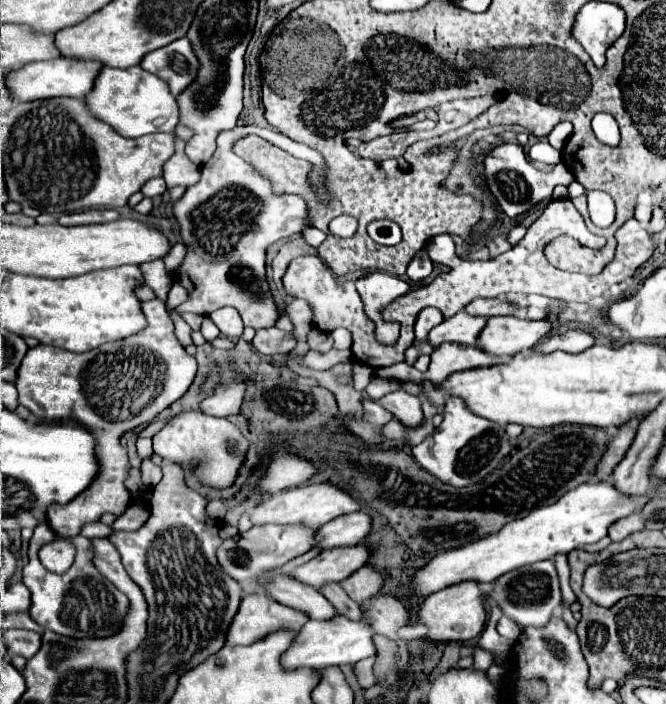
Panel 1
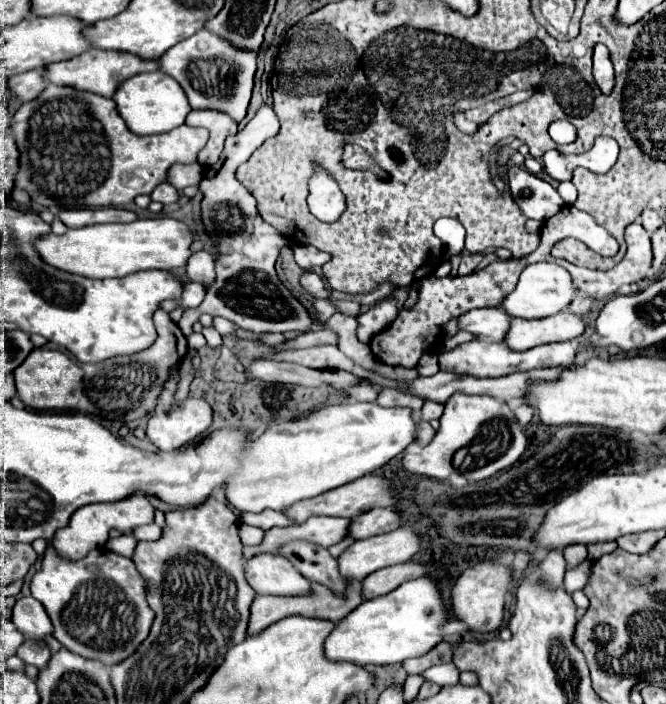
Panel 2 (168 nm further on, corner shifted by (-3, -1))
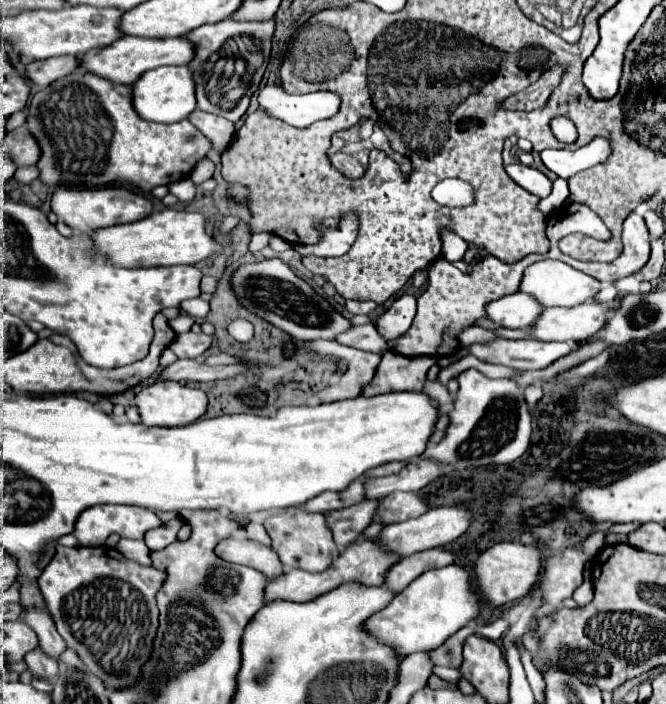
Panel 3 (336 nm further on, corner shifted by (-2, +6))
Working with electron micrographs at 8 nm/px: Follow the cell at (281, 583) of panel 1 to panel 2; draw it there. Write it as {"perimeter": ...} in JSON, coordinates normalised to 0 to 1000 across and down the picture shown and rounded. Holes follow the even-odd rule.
{"perimeter":[[[393,784],[366,798],[372,830],[387,844],[411,847],[453,847],[465,841],[465,827],[420,787]]]}

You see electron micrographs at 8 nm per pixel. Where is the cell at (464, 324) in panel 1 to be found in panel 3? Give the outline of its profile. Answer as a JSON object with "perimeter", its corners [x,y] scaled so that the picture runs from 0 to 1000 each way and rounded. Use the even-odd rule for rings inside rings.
{"perimeter":[[[770,416],[761,422],[752,422],[746,428],[737,428],[728,436],[731,450],[761,467],[779,467],[779,464],[794,464],[812,445],[812,436],[797,419],[791,416]]]}

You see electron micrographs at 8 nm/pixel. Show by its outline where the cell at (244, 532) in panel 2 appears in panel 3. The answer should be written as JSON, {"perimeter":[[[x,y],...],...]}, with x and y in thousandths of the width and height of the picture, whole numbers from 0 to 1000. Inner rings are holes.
{"perimeter":[[[380,740],[371,743],[368,763],[377,768],[386,768],[386,771],[395,771],[395,774],[407,774],[407,766],[404,766],[404,760],[392,743],[380,743]]]}

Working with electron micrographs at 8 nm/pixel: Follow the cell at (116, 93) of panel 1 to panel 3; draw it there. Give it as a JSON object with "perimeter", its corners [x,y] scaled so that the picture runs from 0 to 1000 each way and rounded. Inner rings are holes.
{"perimeter":[[[236,95],[215,104],[200,118],[200,152],[212,169],[230,175],[266,175],[281,169],[293,155],[293,121],[287,118],[287,101],[281,95]]]}

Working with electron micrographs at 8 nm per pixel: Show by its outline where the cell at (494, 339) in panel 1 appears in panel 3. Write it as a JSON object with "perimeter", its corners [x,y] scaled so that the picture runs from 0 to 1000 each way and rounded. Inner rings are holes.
{"perimeter":[[[893,428],[845,439],[815,439],[809,453],[791,464],[797,482],[812,484],[881,484],[908,462],[908,439]]]}

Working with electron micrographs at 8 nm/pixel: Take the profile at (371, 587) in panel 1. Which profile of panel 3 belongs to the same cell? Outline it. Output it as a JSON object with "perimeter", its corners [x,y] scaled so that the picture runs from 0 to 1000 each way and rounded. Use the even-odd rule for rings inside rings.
{"perimeter":[[[644,780],[632,786],[620,786],[617,791],[608,791],[596,797],[578,817],[578,834],[587,839],[608,837],[623,820],[644,808],[659,808],[680,800],[680,788],[665,780]]]}

